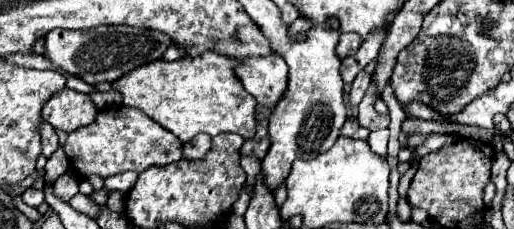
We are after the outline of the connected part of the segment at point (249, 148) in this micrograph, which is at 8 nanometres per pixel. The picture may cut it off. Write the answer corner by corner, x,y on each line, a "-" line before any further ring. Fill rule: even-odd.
262,138
262,140
248,140
248,142
244,142
244,146
242,146
242,154
248,154
248,156
256,156
258,160
262,160
264,156
266,156
266,152
268,152
268,146
270,146
270,142
268,142
268,138

